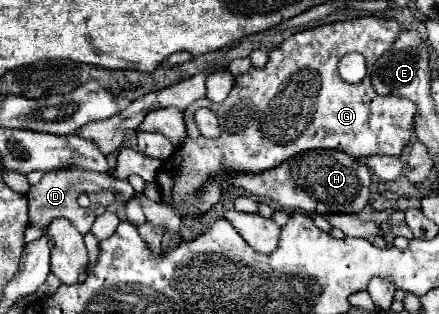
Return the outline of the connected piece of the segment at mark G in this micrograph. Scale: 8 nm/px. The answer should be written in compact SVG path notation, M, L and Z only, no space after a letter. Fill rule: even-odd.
M356 18L356 20L344 20L334 22L310 30L296 32L294 36L286 38L278 48L274 48L268 56L268 62L264 68L254 68L246 74L240 74L234 82L234 88L230 96L222 104L212 104L208 98L200 98L194 104L190 104L184 110L184 120L188 128L188 140L178 148L170 160L166 160L158 172L158 186L162 190L162 200L170 202L180 208L194 208L200 198L200 190L210 178L218 178L222 182L222 188L226 190L230 184L226 180L226 170L240 170L240 172L264 172L278 164L282 164L286 158L300 154L304 150L340 150L348 152L348 156L364 158L372 154L386 154L386 156L400 156L404 146L408 144L412 136L412 114L414 110L408 106L410 102L396 96L378 96L372 88L370 74L360 84L348 84L338 74L338 60L348 52L360 52L366 58L368 70L372 64L388 52L394 45L400 26L392 18ZM198 108L208 108L218 116L220 122L220 138L206 140L200 136L198 126L194 122L194 112Z

